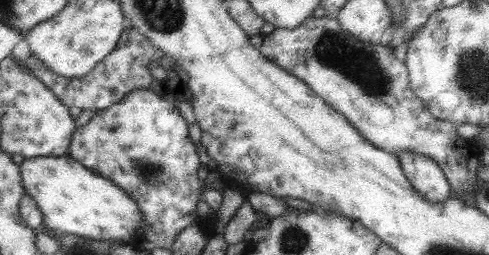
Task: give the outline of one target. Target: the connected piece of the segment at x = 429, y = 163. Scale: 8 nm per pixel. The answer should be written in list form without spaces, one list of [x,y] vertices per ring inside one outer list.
[[[399,153],[398,158],[413,188],[429,202],[443,202],[453,193],[449,180],[433,158],[419,153]]]

